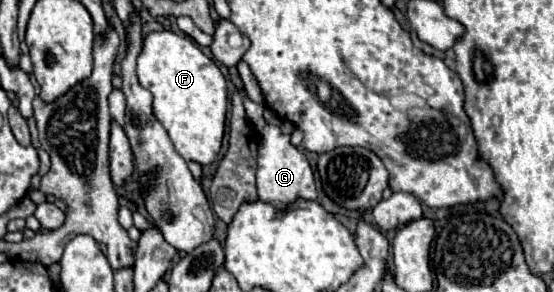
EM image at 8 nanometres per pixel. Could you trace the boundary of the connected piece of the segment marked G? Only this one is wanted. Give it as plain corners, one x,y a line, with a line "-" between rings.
269,126
261,130
259,140
259,158
257,158
257,190
259,198
265,202
273,202
277,208
285,208
295,198
315,200
317,188
315,188
315,176
307,162
307,156
291,144
289,134
283,134
279,126

